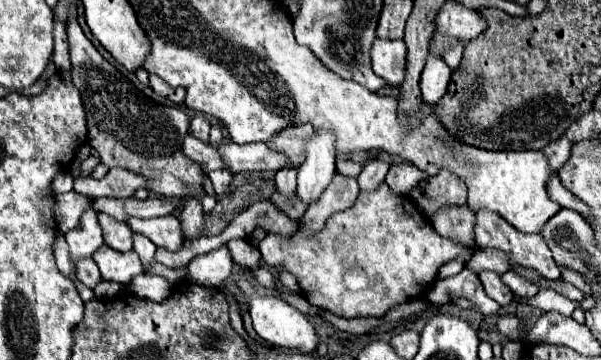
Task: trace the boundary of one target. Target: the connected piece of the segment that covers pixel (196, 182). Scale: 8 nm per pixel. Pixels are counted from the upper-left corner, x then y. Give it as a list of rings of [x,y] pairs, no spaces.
[[[75,18],[67,20],[67,36],[73,64],[73,82],[81,90],[87,110],[89,144],[95,146],[109,142],[109,156],[107,152],[101,152],[105,146],[99,146],[99,154],[103,154],[101,158],[107,160],[105,164],[109,168],[121,166],[129,172],[145,176],[149,180],[147,190],[165,198],[183,196],[183,186],[189,194],[197,194],[203,188],[203,170],[181,152],[181,142],[187,136],[191,118],[183,114],[181,108],[157,104],[137,90],[113,64],[109,64],[97,52]]]

